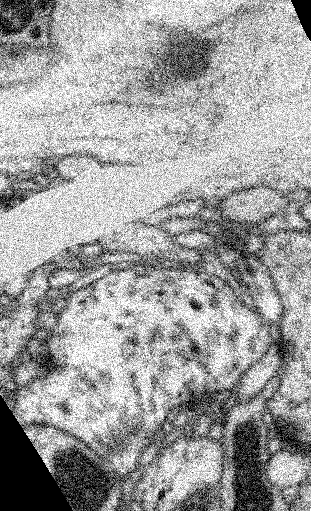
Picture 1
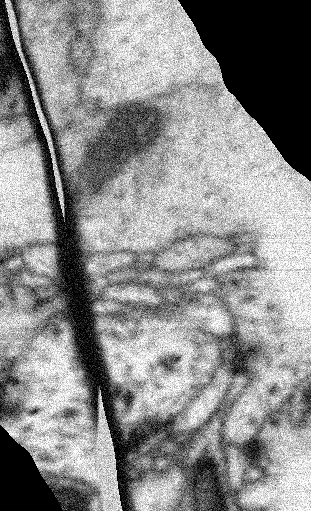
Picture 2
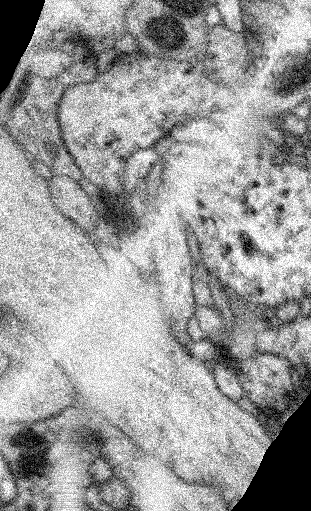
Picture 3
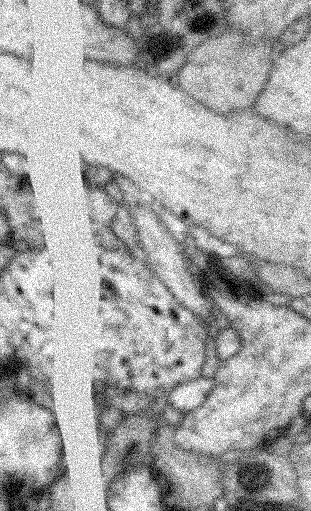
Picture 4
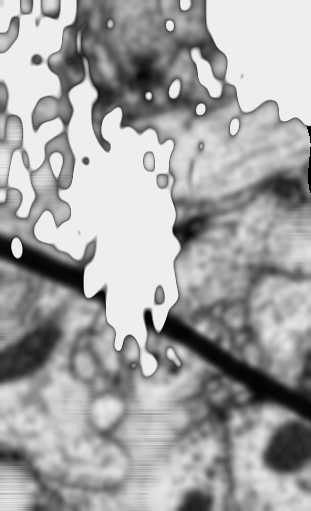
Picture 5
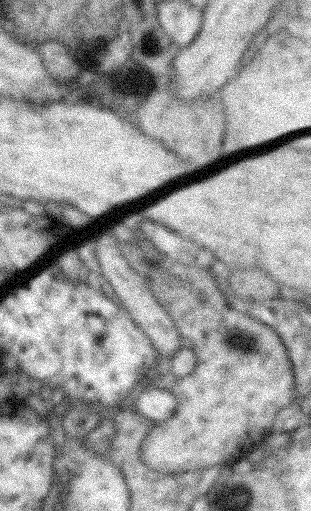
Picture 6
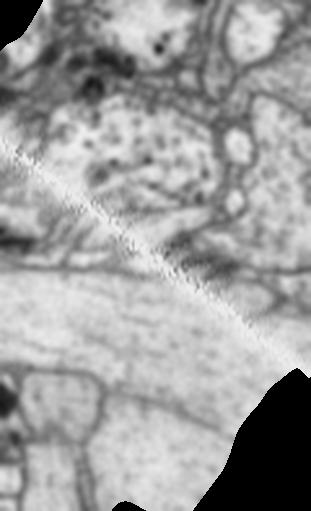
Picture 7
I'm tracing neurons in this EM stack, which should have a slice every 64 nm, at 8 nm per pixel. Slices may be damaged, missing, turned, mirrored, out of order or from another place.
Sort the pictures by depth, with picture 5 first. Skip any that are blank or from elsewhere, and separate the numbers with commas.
5, 6, 7, 4, 3, 1, 2

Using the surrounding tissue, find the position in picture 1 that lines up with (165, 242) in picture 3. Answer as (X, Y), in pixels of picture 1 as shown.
(167, 242)

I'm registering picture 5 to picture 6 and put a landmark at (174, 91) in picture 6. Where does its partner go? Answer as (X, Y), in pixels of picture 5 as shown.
(62, 108)

